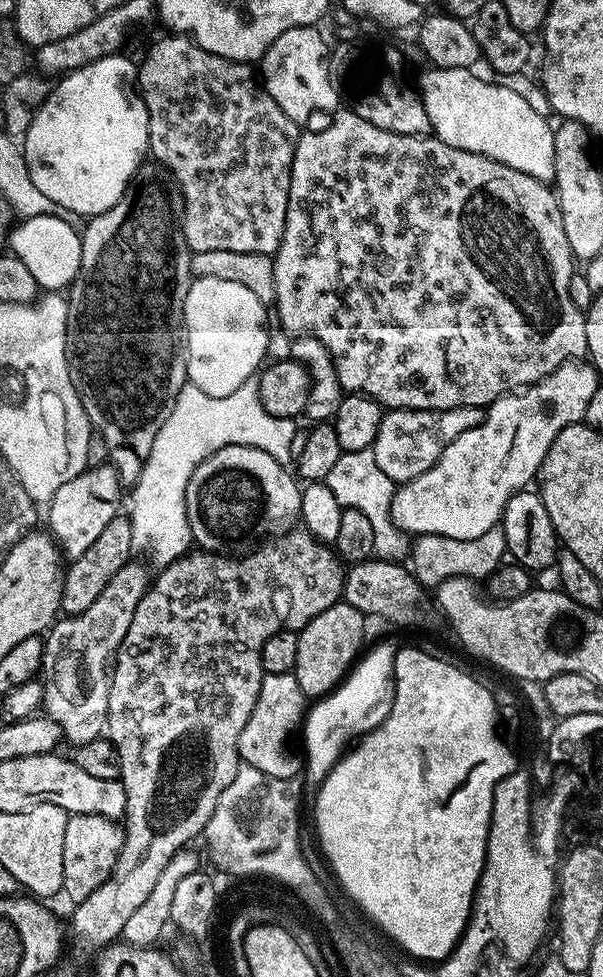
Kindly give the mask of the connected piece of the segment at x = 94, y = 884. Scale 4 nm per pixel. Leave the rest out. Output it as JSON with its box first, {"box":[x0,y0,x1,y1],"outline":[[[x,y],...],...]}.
{"box":[62,814,124,905],"outline":[[[98,814],[69,815],[66,822],[66,839],[62,846],[62,878],[63,895],[72,899],[73,905],[81,904],[114,870],[118,862],[118,854],[124,845],[123,827],[115,819],[99,816]]]}

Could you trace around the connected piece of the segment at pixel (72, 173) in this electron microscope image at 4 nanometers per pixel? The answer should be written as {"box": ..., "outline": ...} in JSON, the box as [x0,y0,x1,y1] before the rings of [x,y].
{"box":[22,54,149,218],"outline":[[[124,54],[107,56],[93,64],[82,66],[76,72],[69,72],[59,81],[60,84],[51,89],[48,94],[48,101],[43,104],[36,112],[34,122],[30,126],[30,130],[22,137],[22,151],[25,164],[29,170],[29,176],[33,179],[33,184],[38,186],[38,190],[42,190],[47,198],[56,202],[58,206],[65,208],[68,211],[76,212],[80,218],[91,218],[98,216],[104,211],[111,210],[118,201],[123,198],[124,193],[128,191],[137,175],[138,169],[145,163],[146,153],[149,151],[148,146],[148,111],[144,105],[144,100],[140,96],[139,91],[128,81],[128,75],[134,72],[134,64],[124,57]]]}

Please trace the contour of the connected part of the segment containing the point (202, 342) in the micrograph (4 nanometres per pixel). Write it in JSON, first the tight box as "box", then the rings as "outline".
{"box":[182,277,270,398],"outline":[[[195,277],[186,294],[183,314],[182,348],[187,357],[187,383],[214,398],[226,398],[238,386],[249,383],[265,363],[268,316],[270,320],[269,309],[246,286],[222,278]]]}

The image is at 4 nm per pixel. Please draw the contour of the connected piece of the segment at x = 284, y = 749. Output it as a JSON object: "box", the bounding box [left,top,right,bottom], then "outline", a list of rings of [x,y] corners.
{"box":[238,671,306,780],"outline":[[[293,671],[286,674],[265,675],[254,706],[238,738],[241,761],[262,770],[262,774],[270,778],[290,780],[299,777],[302,772],[302,760],[301,757],[300,760],[296,757],[295,750],[288,745],[288,735],[296,723],[296,727],[301,723],[305,712],[306,697],[298,686],[298,678]]]}

